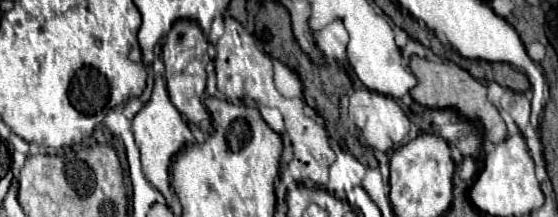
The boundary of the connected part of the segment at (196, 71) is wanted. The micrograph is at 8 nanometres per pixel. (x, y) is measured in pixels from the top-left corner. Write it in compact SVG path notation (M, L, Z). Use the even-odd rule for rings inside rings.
M181 19L171 27L169 35L165 37L163 43L163 63L165 63L165 79L167 79L167 91L171 97L171 103L179 109L181 115L185 115L191 123L201 127L205 133L213 131L209 111L203 105L203 95L207 87L207 71L205 67L209 65L209 43L203 33L203 29L189 19Z

